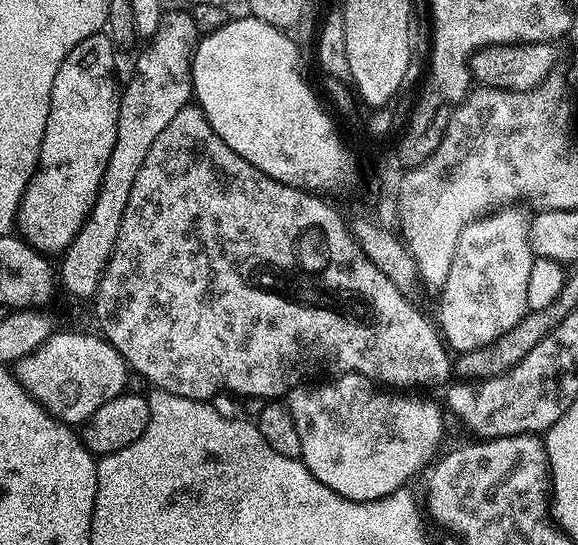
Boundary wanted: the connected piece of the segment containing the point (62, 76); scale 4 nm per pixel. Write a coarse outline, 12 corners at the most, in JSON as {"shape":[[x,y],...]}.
{"shape":[[93,33],[52,83],[16,222],[76,239],[116,143],[116,46]]}

